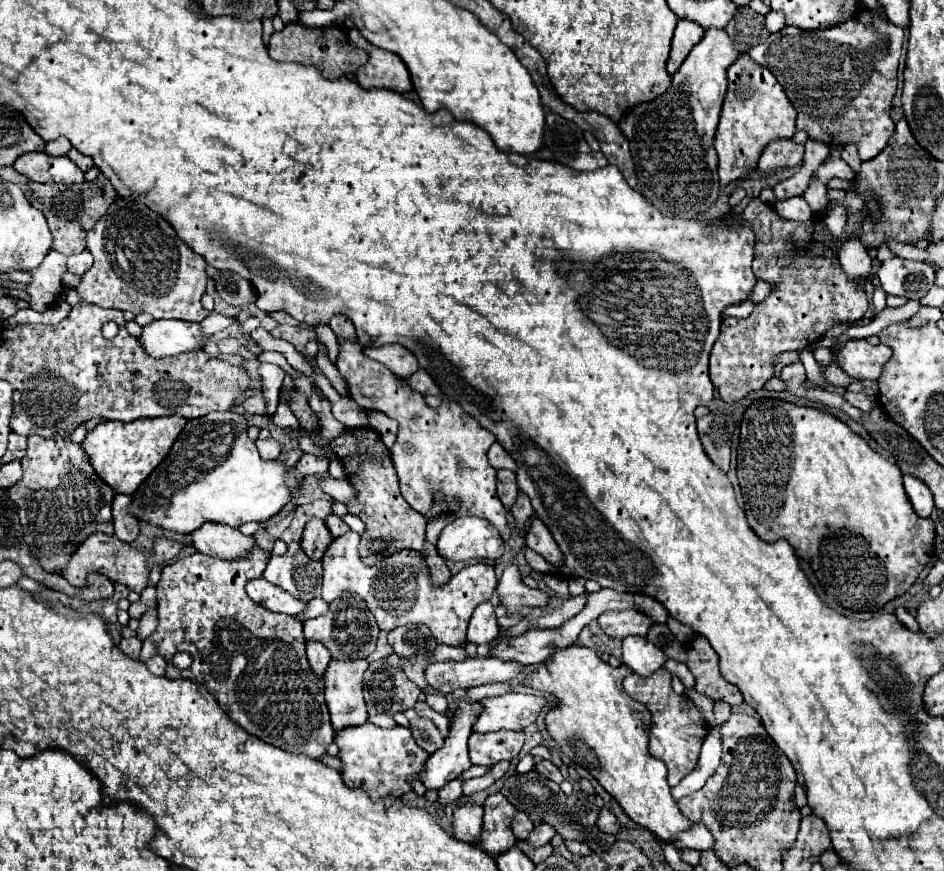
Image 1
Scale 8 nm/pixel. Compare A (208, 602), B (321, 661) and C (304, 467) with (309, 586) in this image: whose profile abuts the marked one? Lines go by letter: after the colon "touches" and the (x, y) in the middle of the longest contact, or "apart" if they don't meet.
A: touches (266, 565)
B: apart
C: apart

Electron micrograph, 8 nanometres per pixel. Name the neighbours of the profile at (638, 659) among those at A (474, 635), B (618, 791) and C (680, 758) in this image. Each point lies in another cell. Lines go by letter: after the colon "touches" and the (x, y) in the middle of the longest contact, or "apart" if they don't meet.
A: apart
B: touches (627, 666)
C: touches (647, 675)

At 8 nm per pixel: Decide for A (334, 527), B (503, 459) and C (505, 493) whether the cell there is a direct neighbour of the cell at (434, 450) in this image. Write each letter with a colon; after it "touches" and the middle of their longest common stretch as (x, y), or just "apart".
A: apart
B: touches (488, 458)
C: touches (497, 495)

